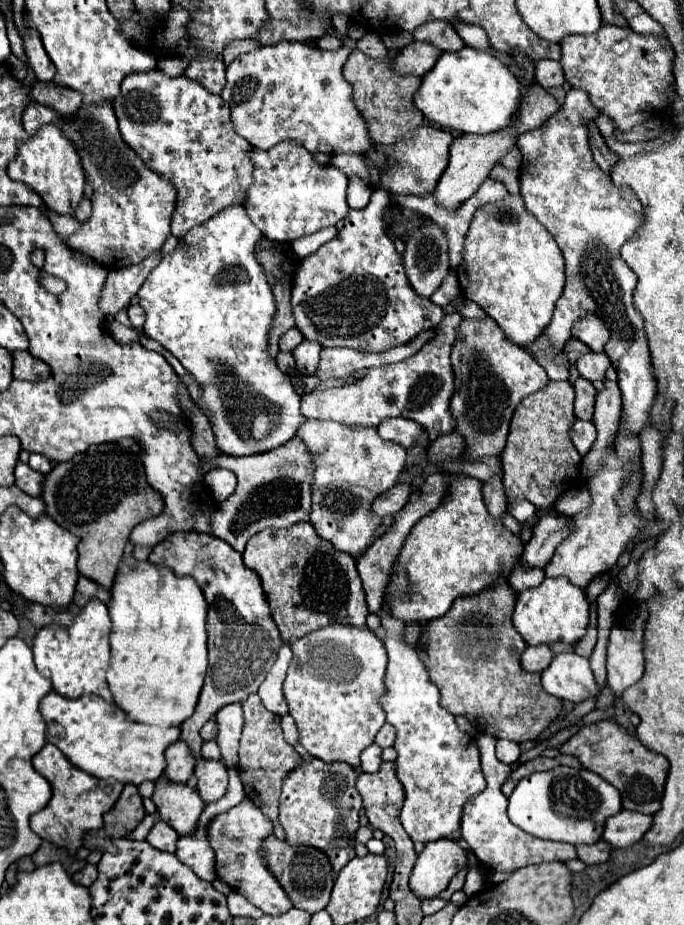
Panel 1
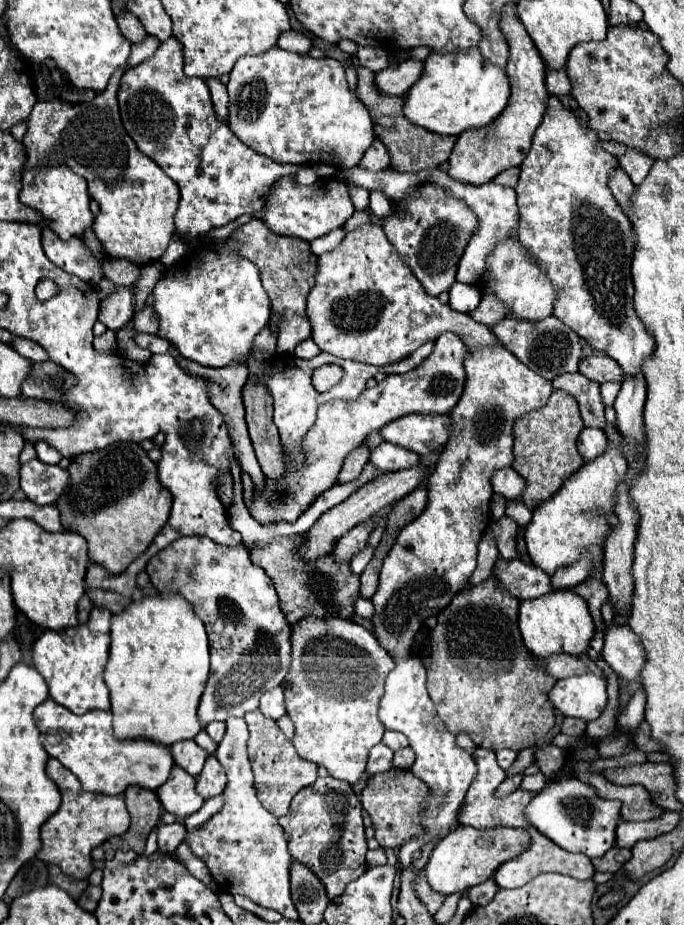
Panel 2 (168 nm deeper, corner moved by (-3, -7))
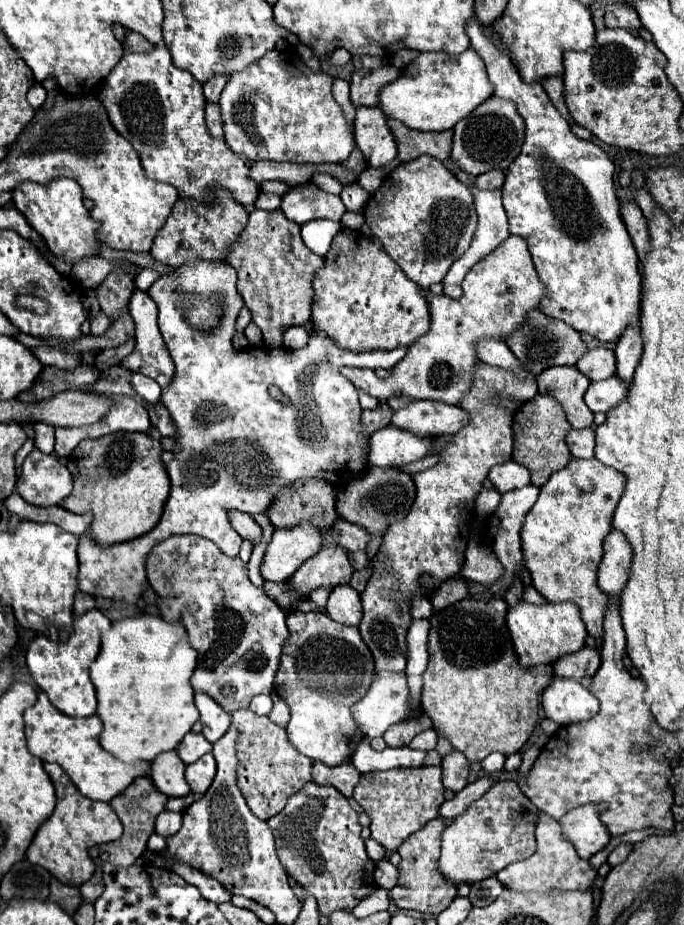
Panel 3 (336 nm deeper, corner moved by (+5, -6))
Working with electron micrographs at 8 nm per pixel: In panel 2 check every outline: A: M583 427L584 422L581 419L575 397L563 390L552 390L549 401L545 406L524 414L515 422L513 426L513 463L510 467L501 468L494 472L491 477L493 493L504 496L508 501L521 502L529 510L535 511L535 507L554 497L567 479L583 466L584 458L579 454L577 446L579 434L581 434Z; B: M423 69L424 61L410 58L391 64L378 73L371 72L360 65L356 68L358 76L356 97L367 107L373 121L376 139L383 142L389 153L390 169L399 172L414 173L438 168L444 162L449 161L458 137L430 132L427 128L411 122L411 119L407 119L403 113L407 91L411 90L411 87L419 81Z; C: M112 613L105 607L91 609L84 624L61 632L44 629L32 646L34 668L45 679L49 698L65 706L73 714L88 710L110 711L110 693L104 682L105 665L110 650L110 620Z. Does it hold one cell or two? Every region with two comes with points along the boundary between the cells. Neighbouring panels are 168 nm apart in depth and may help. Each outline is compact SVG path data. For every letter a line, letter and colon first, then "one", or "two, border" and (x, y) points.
A: two, border (509, 467), (524, 480), (524, 487), (516, 500)
B: two, border (375, 73), (374, 83), (383, 93), (405, 95)
C: one

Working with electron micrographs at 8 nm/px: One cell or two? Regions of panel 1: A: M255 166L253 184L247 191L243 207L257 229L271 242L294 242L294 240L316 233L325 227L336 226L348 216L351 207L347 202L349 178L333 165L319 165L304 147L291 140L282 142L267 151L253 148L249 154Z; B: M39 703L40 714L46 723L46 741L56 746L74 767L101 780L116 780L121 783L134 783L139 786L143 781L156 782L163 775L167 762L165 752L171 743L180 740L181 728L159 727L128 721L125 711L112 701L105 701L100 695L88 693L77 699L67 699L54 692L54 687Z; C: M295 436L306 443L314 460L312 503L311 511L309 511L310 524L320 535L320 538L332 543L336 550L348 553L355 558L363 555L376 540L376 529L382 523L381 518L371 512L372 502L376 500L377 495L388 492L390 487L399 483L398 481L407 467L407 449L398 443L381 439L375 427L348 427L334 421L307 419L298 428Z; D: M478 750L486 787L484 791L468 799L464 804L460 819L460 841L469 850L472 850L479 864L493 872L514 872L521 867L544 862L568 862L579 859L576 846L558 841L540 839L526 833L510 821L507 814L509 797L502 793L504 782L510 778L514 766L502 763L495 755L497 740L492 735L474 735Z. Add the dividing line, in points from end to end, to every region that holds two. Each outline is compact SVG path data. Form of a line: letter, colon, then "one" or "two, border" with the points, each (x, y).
A: one
B: one
C: one
D: one

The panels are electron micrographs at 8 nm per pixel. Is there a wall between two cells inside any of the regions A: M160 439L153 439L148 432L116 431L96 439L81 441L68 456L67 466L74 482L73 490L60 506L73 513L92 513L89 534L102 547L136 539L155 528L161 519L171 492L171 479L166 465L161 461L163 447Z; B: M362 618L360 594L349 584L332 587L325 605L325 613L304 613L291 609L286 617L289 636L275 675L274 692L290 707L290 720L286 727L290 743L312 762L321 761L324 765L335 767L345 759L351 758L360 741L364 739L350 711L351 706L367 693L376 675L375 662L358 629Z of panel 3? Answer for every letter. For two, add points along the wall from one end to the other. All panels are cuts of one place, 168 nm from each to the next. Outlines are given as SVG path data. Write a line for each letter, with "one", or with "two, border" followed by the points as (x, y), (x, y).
A: one
B: two, border (325, 613), (343, 624), (357, 627)

